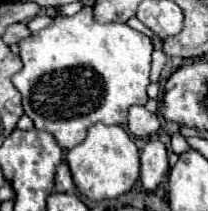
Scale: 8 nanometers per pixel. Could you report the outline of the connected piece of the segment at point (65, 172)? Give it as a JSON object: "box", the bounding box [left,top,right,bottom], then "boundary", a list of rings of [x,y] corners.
{"box":[54,161,74,193],"boundary":[[[62,161],[58,165],[58,171],[56,171],[56,181],[54,181],[54,191],[56,193],[68,193],[74,189],[74,181],[72,181],[72,175],[70,175],[70,169],[66,165],[66,161]]]}

